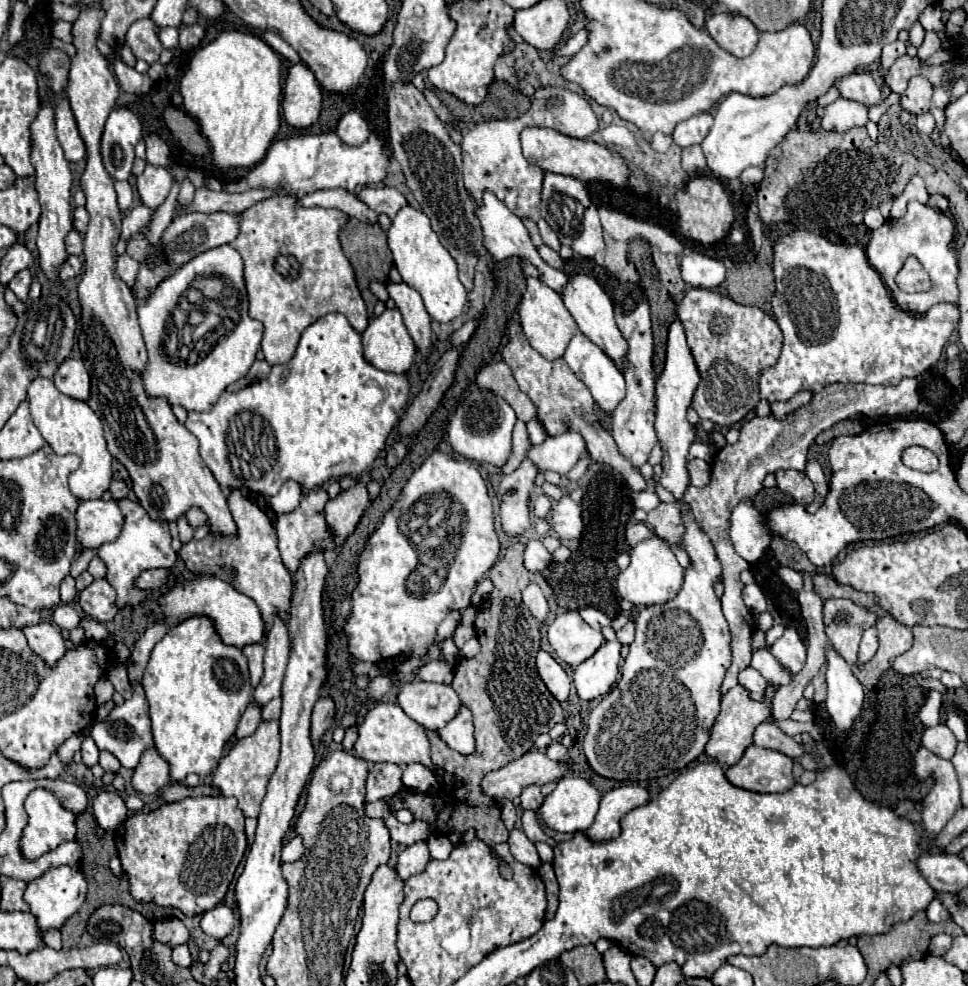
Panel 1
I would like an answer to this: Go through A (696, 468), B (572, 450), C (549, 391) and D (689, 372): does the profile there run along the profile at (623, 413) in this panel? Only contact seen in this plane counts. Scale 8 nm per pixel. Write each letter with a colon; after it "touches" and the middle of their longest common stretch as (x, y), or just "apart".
A: apart
B: apart
C: touches (622, 453)
D: touches (654, 410)

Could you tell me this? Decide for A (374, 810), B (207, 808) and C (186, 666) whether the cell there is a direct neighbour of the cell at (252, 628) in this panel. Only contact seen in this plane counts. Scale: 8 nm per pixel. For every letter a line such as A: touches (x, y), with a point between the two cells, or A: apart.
A: apart
B: apart
C: touches (214, 629)

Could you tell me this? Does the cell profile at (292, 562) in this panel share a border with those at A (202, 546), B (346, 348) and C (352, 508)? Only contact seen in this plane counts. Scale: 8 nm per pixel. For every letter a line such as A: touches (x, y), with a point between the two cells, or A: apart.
A: touches (279, 550)
B: touches (313, 487)
C: touches (328, 525)

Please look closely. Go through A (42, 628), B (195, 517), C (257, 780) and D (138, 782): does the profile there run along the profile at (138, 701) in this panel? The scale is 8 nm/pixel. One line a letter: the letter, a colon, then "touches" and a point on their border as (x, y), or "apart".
A: apart
B: apart
C: apart
D: touches (141, 756)

